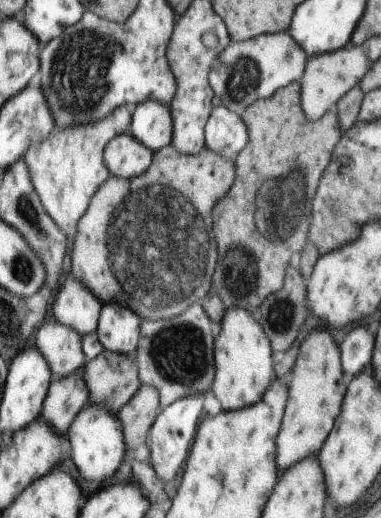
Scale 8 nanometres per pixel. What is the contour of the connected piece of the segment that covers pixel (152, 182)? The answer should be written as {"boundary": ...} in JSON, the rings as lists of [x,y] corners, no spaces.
{"boundary":[[[170,144],[153,152],[151,168],[135,180],[110,175],[106,183],[101,183],[102,187],[98,186],[98,195],[94,195],[90,211],[82,214],[82,223],[77,223],[78,239],[74,239],[70,251],[70,275],[102,299],[102,303],[128,307],[138,319],[172,319],[190,305],[203,303],[212,289],[212,261],[216,259],[212,205],[228,191],[232,177],[234,169],[230,159],[208,149],[196,155],[182,155]]]}

